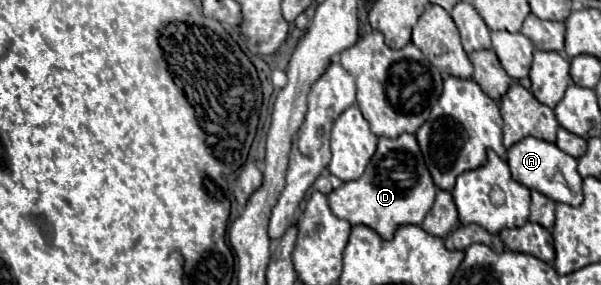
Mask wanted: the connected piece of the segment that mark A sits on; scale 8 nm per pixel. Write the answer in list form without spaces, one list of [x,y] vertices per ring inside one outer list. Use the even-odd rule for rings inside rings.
[[[526,136],[524,140],[516,142],[508,150],[508,166],[510,166],[512,178],[516,182],[524,184],[526,188],[538,190],[538,192],[542,192],[544,196],[548,196],[554,202],[564,202],[564,204],[570,204],[570,206],[580,206],[582,204],[582,178],[580,178],[580,174],[576,170],[576,166],[578,166],[576,158],[568,156],[566,152],[562,152],[556,144],[540,140],[540,138],[534,138],[534,136]],[[556,172],[564,174],[566,184],[552,182],[552,176]]]

